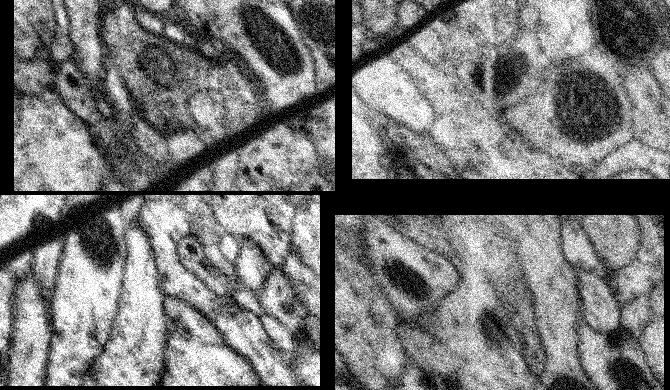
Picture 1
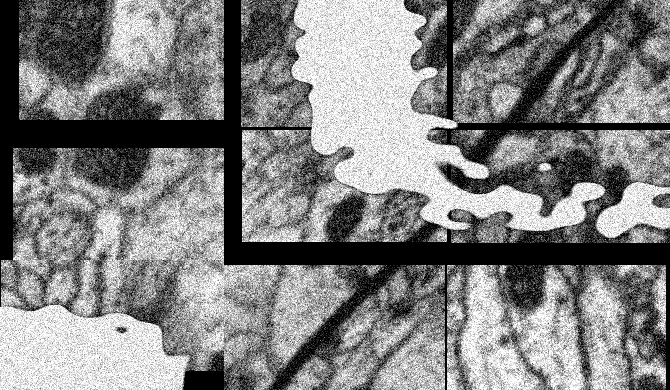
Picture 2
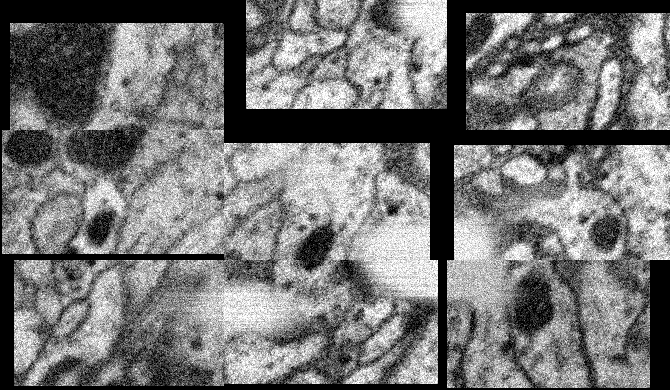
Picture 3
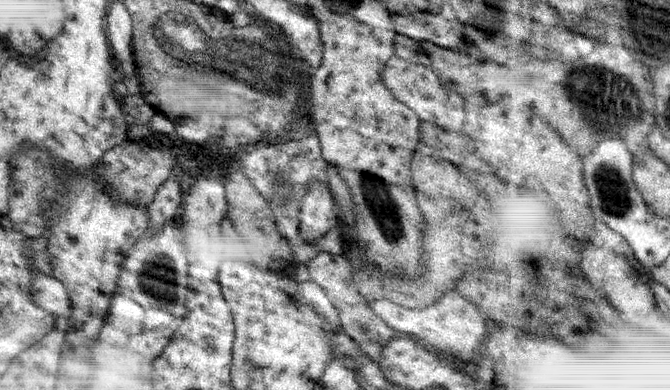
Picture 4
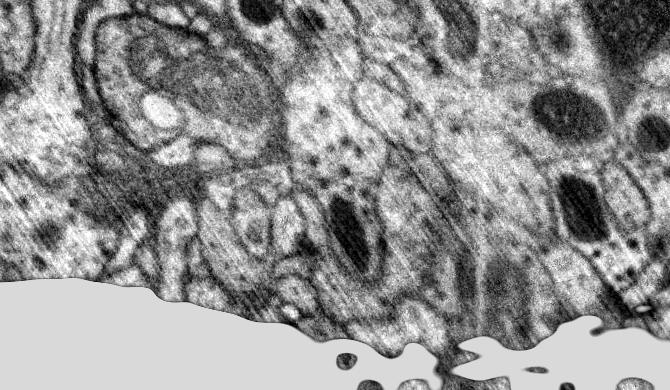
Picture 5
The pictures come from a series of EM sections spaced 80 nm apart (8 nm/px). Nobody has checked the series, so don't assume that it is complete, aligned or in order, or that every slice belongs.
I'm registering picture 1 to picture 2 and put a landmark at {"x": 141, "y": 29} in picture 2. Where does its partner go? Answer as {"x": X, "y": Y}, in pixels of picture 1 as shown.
{"x": 559, "y": 6}

